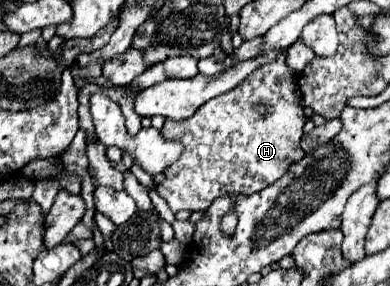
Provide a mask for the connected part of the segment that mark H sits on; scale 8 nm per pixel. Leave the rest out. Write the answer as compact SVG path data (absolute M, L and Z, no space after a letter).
M280 55L276 61L256 69L256 73L250 73L232 91L206 101L192 117L184 121L166 119L160 131L162 137L168 141L180 141L184 145L184 153L176 165L168 165L168 169L164 169L166 179L156 187L156 191L162 199L166 199L174 213L180 209L204 211L220 195L250 195L262 191L264 187L272 185L272 181L280 179L290 163L296 163L306 155L300 147L304 123L306 117L298 103L294 73L286 67L284 55Z

